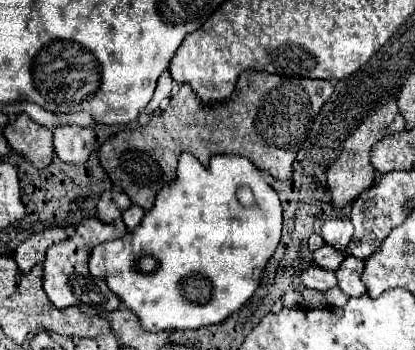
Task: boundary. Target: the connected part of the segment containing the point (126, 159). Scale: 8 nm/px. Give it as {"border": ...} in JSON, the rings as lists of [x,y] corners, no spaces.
{"border":[[[247,70],[239,76],[237,90],[227,102],[209,106],[189,94],[189,98],[163,110],[157,116],[157,124],[111,136],[101,146],[99,158],[113,184],[127,192],[131,202],[143,210],[149,210],[157,192],[175,180],[177,160],[183,152],[193,154],[203,166],[215,154],[241,154],[273,178],[289,180],[293,160],[309,136],[315,116],[331,94],[333,86],[327,80],[265,76],[265,72]]]}

